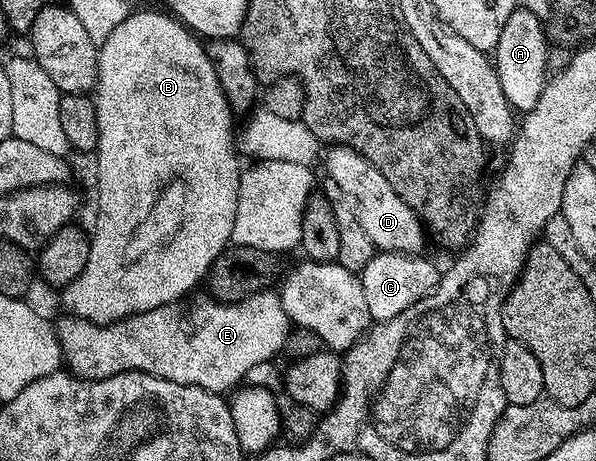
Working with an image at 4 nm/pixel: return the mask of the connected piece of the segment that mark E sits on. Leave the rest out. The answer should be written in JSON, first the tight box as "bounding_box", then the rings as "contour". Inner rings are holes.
{"bounding_box":[58,291,290,394],"contour":[[[275,291],[256,292],[236,304],[221,304],[211,298],[192,299],[158,306],[149,312],[137,312],[116,324],[94,324],[90,320],[67,318],[58,324],[60,349],[64,352],[63,363],[67,371],[81,380],[105,380],[123,372],[145,372],[170,382],[197,384],[208,392],[228,394],[248,373],[266,365],[264,363],[271,356],[281,355],[290,321]]]}

